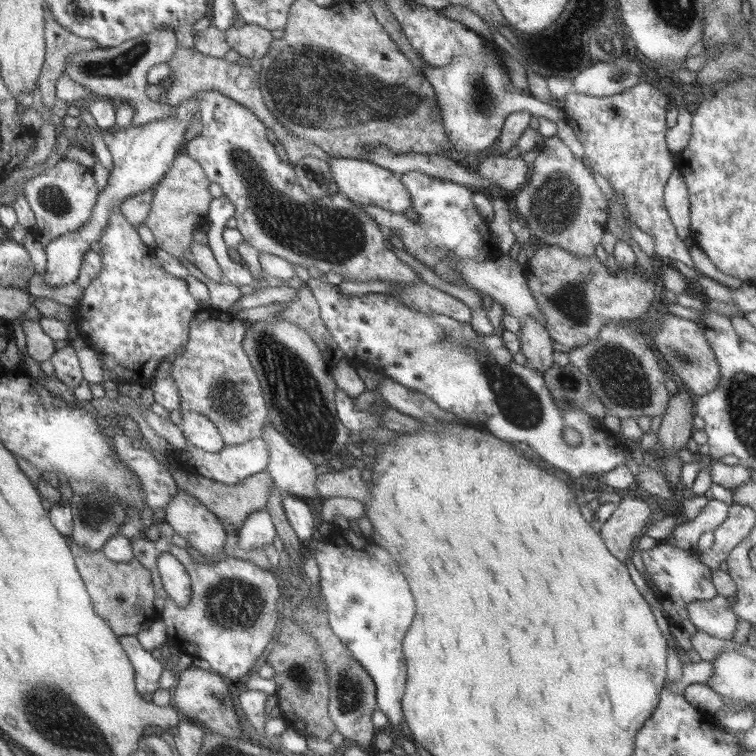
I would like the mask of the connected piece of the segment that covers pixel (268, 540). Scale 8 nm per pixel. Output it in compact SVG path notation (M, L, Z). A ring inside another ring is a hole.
M256 511L246 517L239 528L238 546L244 551L267 550L267 546L273 544L278 530L273 522L271 514L264 511Z

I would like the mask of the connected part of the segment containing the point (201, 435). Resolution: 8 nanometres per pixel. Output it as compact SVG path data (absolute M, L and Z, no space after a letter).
M182 410L182 422L179 427L193 446L206 452L218 453L225 448L225 441L216 423L204 414Z

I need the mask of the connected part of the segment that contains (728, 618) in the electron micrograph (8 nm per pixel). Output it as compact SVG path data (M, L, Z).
M719 594L718 598L711 599L692 602L686 606L688 619L698 631L732 640L732 634L738 624L738 616L732 611L732 606L725 596Z

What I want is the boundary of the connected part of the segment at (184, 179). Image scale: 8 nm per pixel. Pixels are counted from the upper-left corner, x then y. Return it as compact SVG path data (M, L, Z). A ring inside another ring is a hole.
M187 152L177 154L171 169L165 178L154 189L152 210L146 218L145 225L150 228L155 236L158 247L176 258L190 258L193 253L194 232L202 230L208 224L210 202L215 196L210 194L209 177L205 174L201 163L191 158Z

